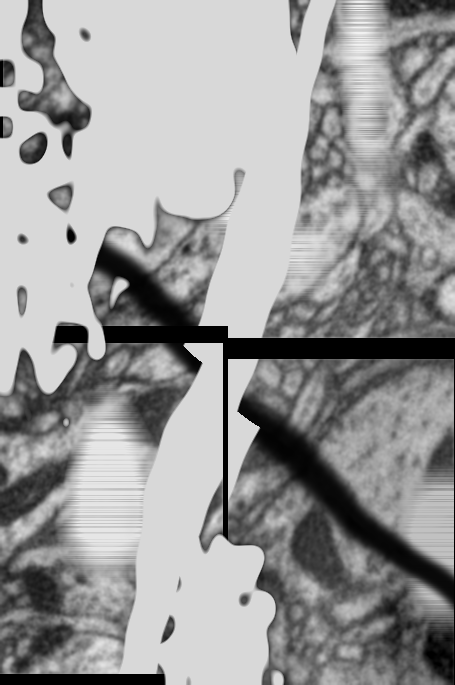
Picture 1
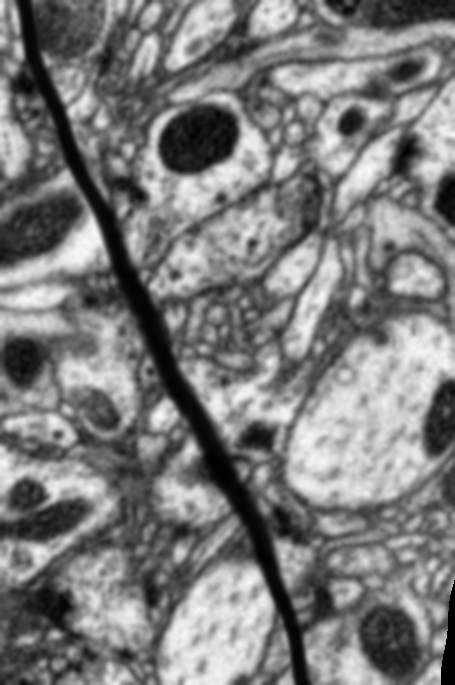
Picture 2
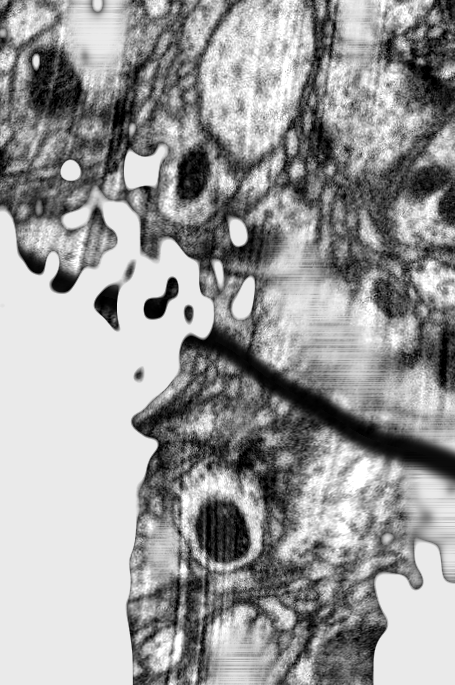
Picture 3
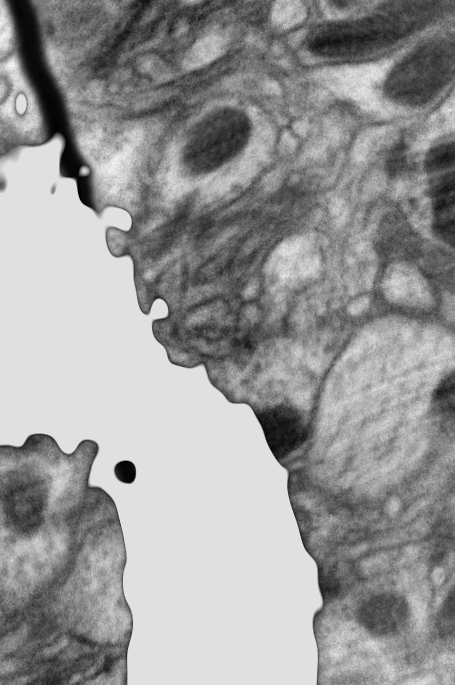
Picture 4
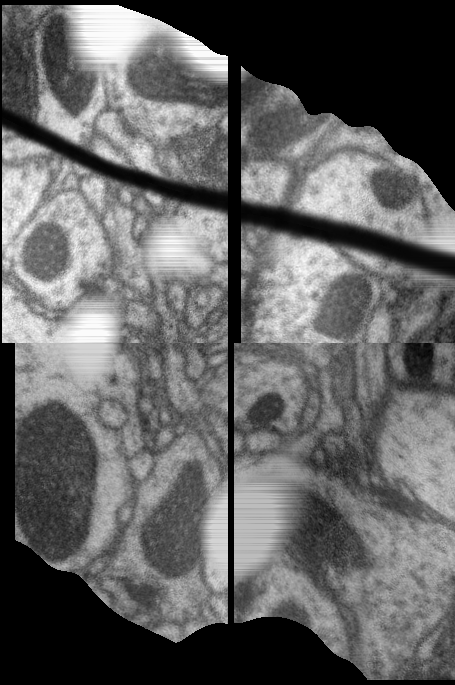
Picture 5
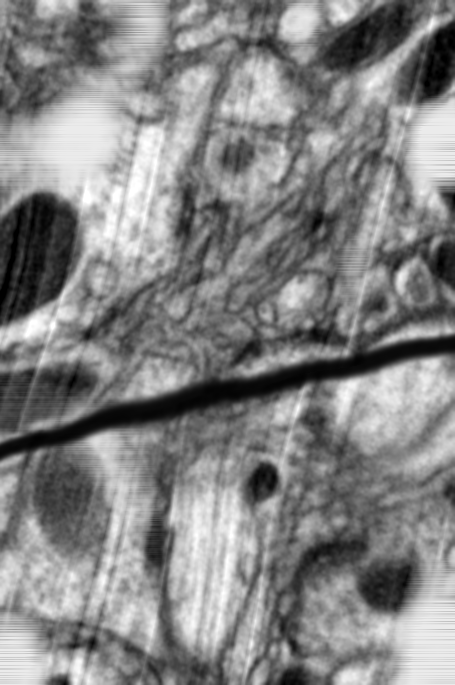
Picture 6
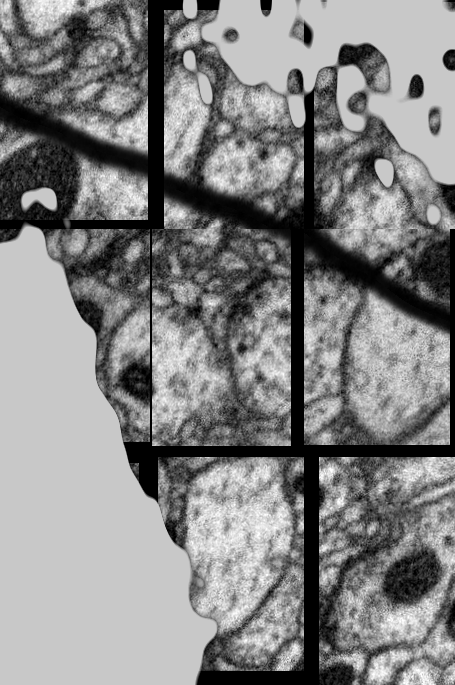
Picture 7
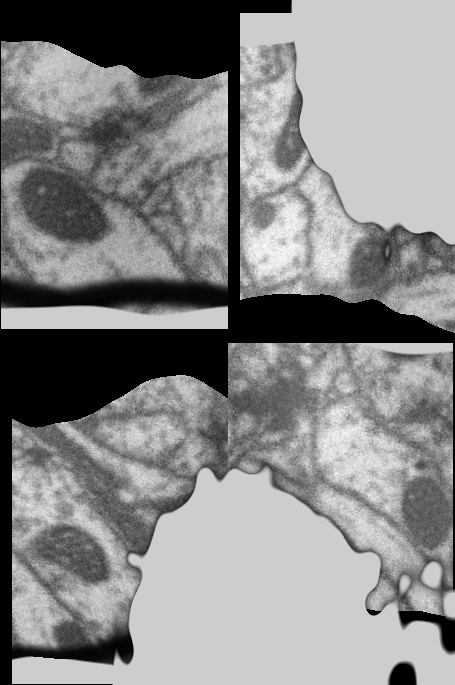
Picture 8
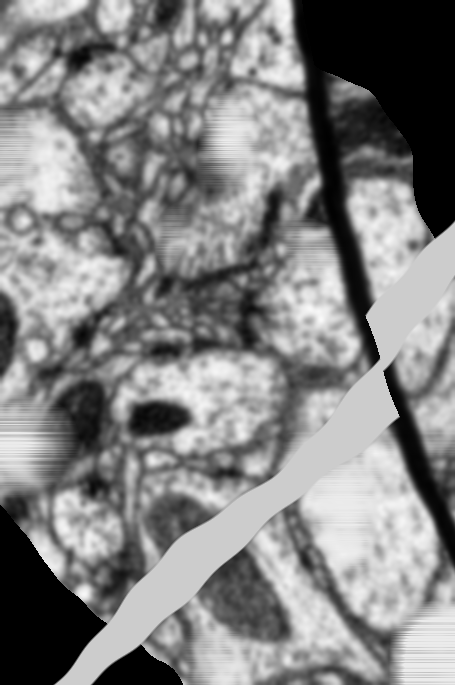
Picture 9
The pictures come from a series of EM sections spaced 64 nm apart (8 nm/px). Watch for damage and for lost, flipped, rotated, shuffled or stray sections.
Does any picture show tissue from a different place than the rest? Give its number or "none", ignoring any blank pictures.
8

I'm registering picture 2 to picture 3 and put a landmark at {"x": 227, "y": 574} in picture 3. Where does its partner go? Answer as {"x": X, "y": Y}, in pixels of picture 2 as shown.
{"x": 197, "y": 95}

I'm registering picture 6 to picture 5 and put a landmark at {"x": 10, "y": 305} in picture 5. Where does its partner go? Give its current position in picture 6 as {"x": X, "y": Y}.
{"x": 173, "y": 144}

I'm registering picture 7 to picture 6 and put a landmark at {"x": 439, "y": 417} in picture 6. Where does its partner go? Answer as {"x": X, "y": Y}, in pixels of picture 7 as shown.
{"x": 445, "y": 410}

